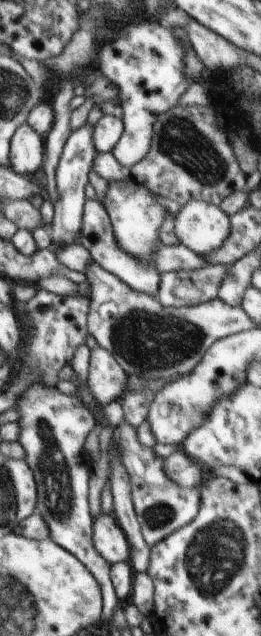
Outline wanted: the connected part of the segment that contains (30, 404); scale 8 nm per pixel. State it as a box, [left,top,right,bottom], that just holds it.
[17,383,120,618]

